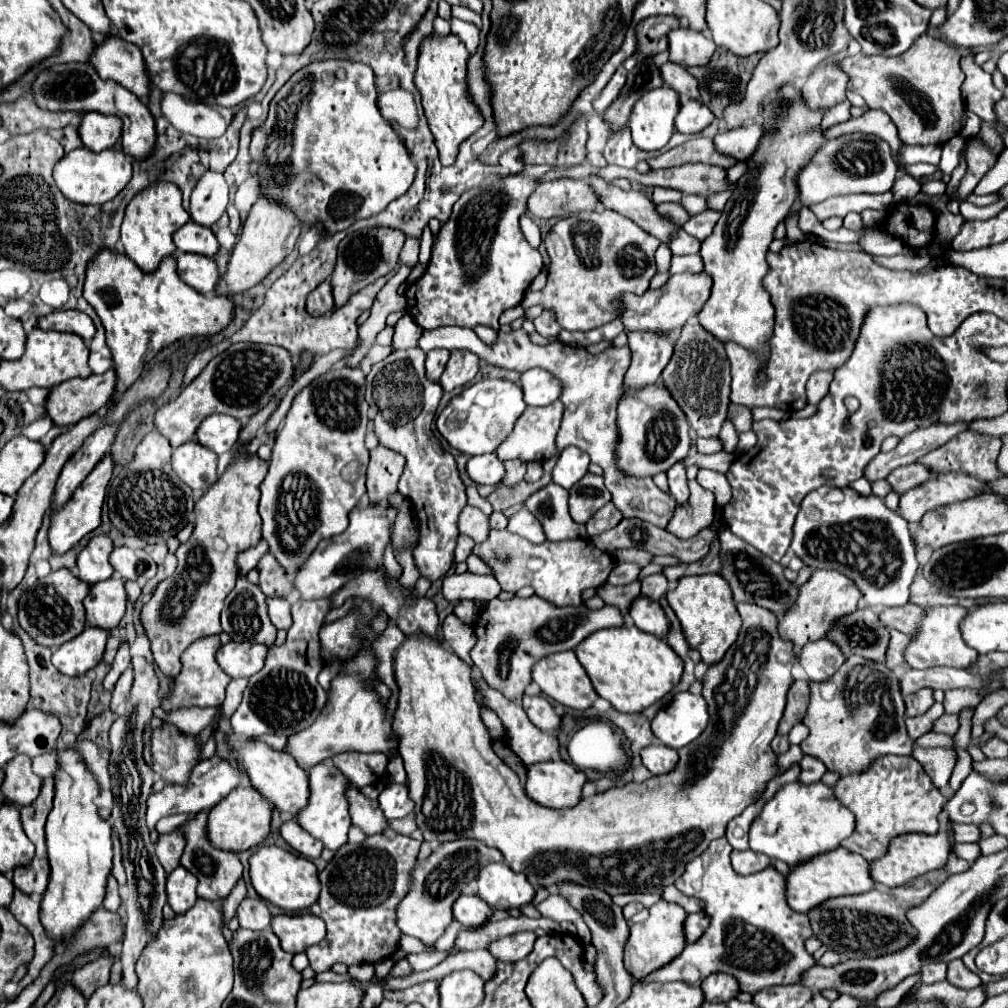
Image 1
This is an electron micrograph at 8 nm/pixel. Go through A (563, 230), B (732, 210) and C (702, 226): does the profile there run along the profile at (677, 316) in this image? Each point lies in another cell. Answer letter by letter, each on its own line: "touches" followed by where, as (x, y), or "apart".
A: touches (631, 294)
B: touches (709, 293)
C: apart

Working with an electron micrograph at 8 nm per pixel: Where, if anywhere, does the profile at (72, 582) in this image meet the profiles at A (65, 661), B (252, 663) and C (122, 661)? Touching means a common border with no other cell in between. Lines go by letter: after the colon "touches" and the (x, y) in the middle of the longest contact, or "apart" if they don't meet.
A: touches (74, 638)
B: apart
C: apart

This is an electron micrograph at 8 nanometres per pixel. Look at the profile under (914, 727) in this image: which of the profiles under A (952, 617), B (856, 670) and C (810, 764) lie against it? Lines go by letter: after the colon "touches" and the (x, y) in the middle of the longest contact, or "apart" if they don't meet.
A: apart
B: touches (907, 731)
C: apart

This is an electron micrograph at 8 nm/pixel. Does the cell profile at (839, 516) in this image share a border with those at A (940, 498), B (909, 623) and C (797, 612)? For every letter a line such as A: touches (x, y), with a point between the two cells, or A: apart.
A: touches (903, 517)
B: touches (893, 606)
C: touches (844, 575)

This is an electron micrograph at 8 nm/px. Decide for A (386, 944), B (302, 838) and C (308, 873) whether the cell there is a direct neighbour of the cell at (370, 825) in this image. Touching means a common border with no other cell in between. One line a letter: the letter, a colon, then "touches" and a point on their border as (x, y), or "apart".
A: touches (378, 833)
B: apart
C: apart

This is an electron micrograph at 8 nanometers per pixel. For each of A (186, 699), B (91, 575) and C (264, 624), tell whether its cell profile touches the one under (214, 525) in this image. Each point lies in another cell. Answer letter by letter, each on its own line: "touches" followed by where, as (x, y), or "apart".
A: touches (188, 647)
B: apart
C: touches (223, 603)

